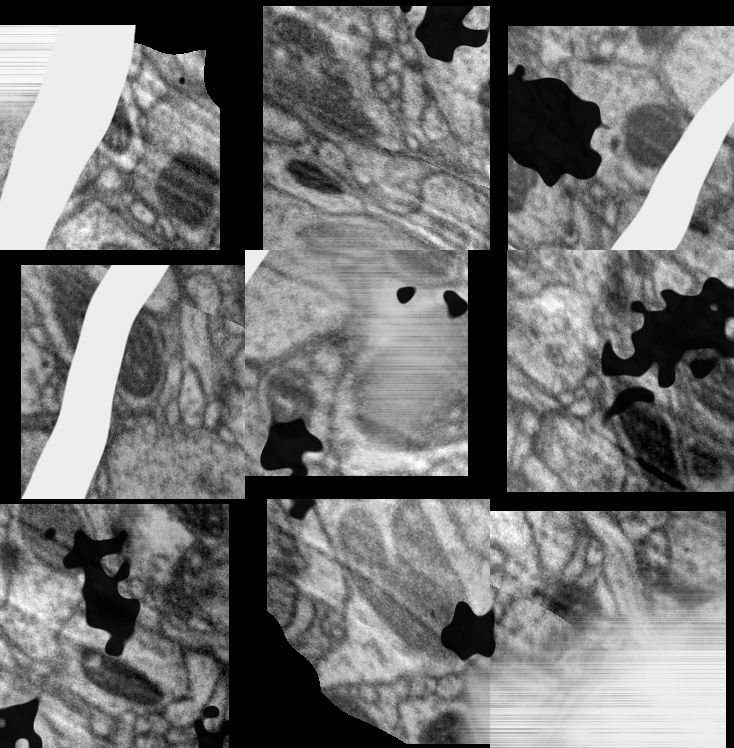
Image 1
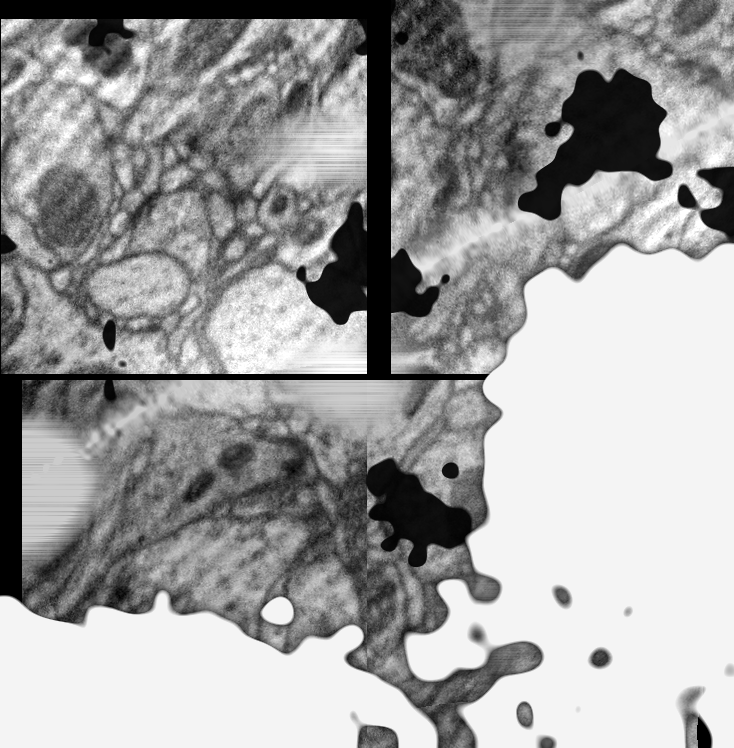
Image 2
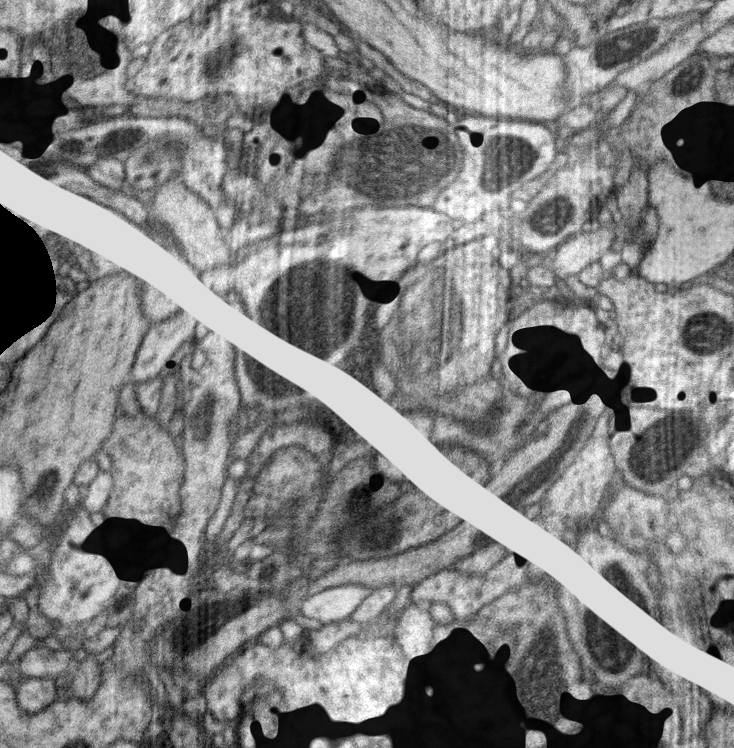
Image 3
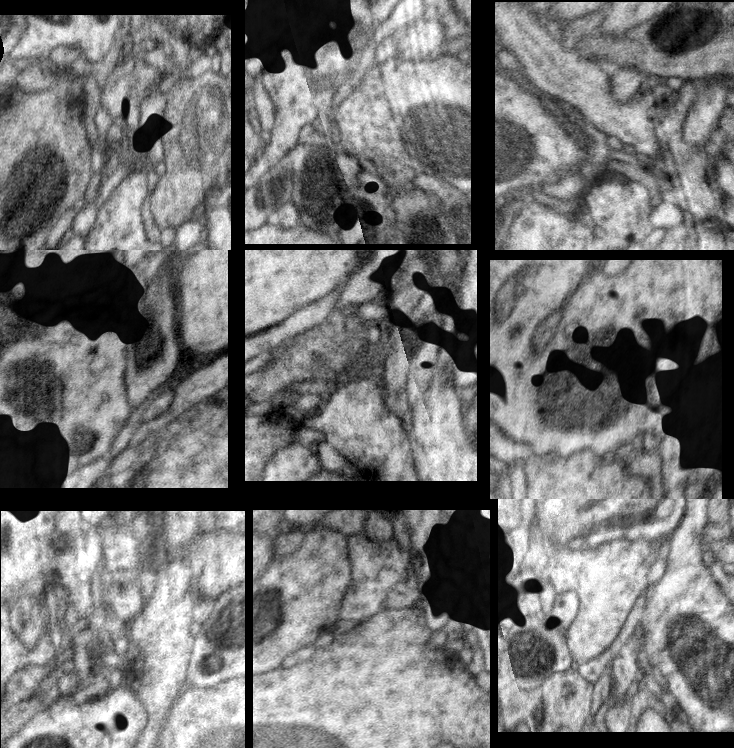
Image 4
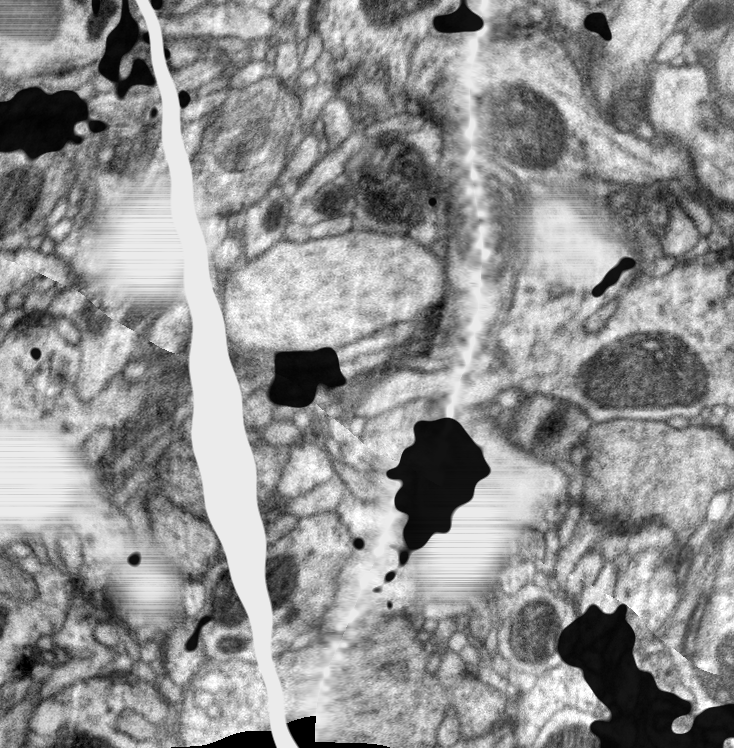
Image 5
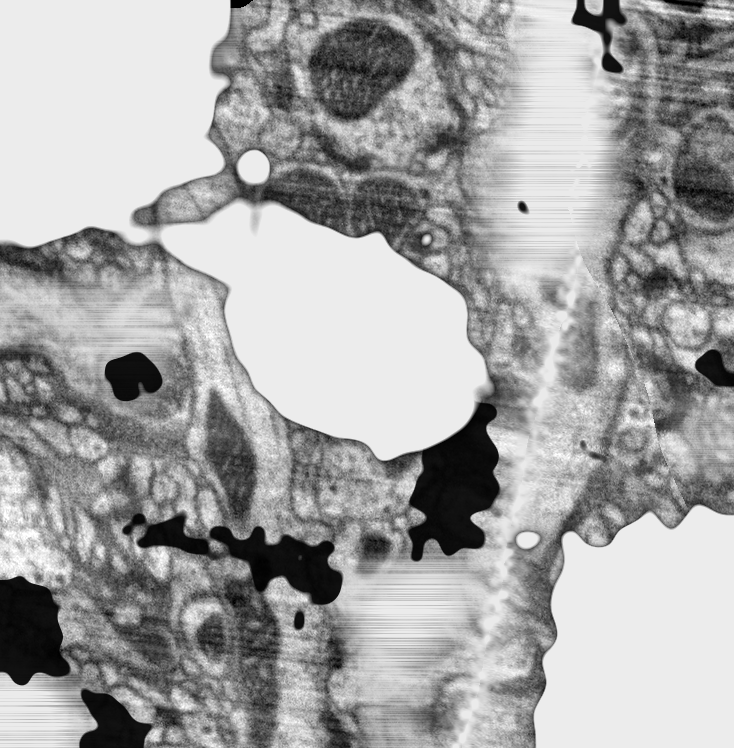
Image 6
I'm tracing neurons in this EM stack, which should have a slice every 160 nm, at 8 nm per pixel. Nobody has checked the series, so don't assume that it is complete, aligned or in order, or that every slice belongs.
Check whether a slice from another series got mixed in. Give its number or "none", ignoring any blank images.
3

